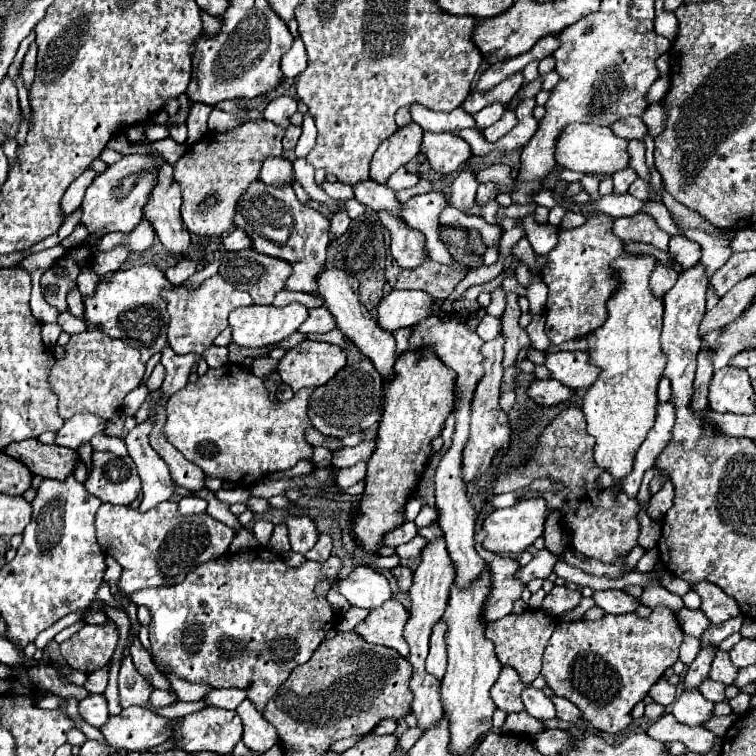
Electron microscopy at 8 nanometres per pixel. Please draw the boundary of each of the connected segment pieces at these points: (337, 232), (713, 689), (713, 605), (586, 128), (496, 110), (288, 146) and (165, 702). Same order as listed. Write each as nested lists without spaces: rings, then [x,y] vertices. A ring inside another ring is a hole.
[[[338,212],[338,214],[332,218],[330,224],[332,224],[332,234],[330,234],[330,242],[332,242],[332,240],[336,240],[336,238],[340,238],[340,236],[348,230],[350,218],[346,218],[344,212]]]
[[[706,678],[702,684],[700,684],[700,694],[710,700],[710,702],[722,702],[724,700],[724,684],[716,684],[714,680]]]
[[[698,584],[694,590],[702,598],[700,610],[708,616],[712,624],[722,624],[730,618],[740,616],[740,608],[736,600],[732,600],[722,588],[716,588],[714,584]]]
[[[568,124],[556,140],[556,164],[576,172],[614,174],[628,168],[628,140],[612,134],[608,126],[598,124]]]
[[[492,104],[492,106],[486,106],[478,114],[474,114],[474,120],[477,126],[480,126],[480,129],[485,129],[488,126],[494,124],[498,121],[498,118],[502,116],[504,112],[504,106],[502,104]]]
[[[288,126],[288,128],[286,128],[286,134],[284,134],[284,138],[282,138],[284,150],[292,150],[292,148],[296,146],[300,134],[302,134],[302,130],[300,130],[298,126]]]
[[[154,690],[152,692],[152,696],[150,696],[150,702],[154,704],[154,706],[170,706],[170,704],[174,704],[178,698],[176,698],[176,694],[172,692],[172,690]]]

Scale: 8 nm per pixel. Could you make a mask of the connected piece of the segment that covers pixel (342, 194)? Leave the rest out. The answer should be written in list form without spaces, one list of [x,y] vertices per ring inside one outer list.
[[[322,182],[320,188],[322,188],[328,196],[332,196],[332,198],[336,198],[336,200],[348,200],[348,198],[352,198],[352,186],[344,184],[344,182],[334,182],[334,184]]]

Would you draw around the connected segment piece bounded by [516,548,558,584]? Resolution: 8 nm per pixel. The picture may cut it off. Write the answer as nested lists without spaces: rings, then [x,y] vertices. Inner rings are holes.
[[[544,548],[544,550],[536,552],[534,558],[532,558],[526,566],[518,568],[516,578],[518,578],[522,584],[528,584],[528,582],[534,580],[534,578],[548,578],[556,562],[558,562],[558,556],[550,554],[550,552]]]

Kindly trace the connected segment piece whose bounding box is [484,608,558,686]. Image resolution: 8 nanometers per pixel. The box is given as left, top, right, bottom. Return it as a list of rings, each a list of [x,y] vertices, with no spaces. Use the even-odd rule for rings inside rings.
[[[542,608],[524,610],[522,614],[508,614],[496,622],[488,624],[484,630],[484,636],[488,636],[488,640],[494,644],[494,652],[496,652],[498,662],[502,666],[512,666],[518,672],[520,680],[528,686],[540,674],[542,654],[544,654],[544,648],[552,636],[556,624],[558,624],[558,620]]]

